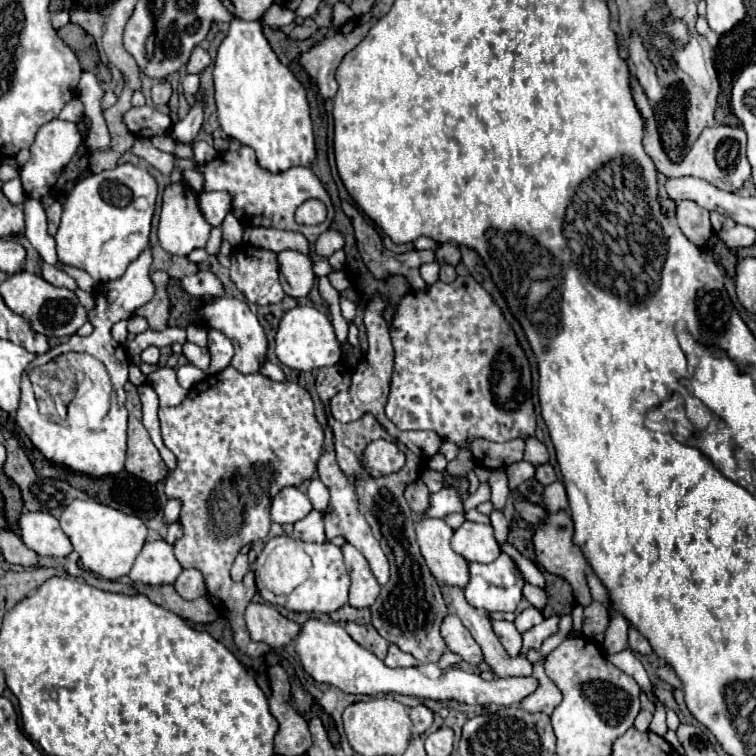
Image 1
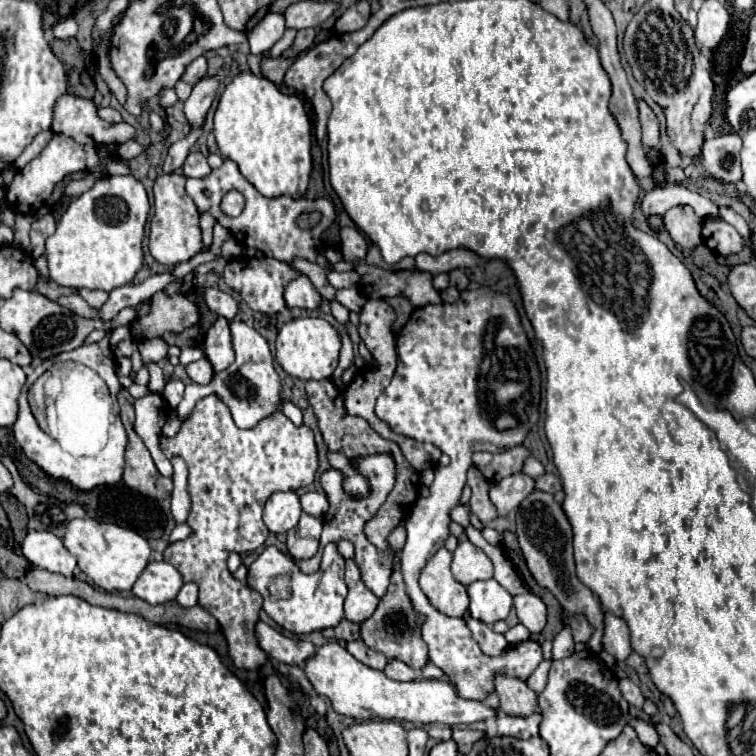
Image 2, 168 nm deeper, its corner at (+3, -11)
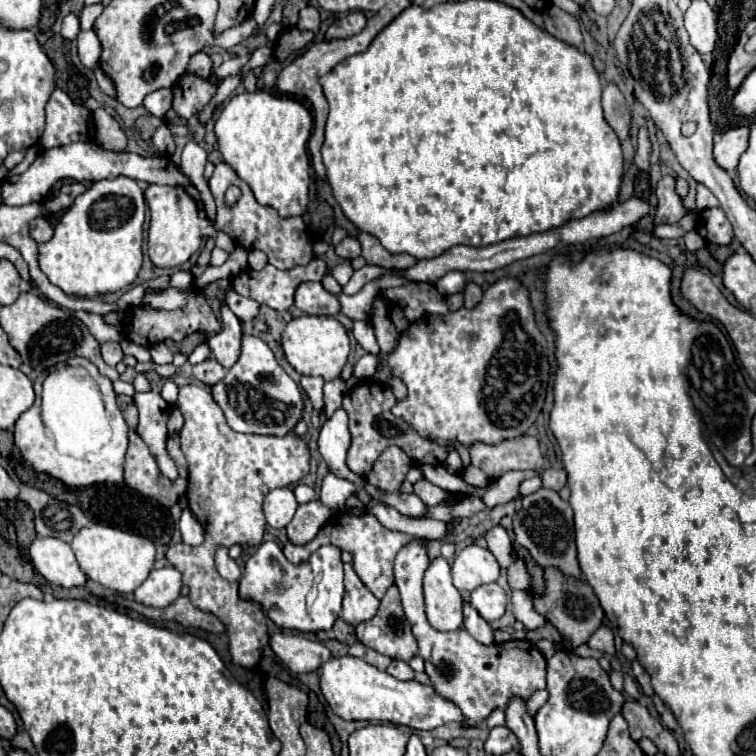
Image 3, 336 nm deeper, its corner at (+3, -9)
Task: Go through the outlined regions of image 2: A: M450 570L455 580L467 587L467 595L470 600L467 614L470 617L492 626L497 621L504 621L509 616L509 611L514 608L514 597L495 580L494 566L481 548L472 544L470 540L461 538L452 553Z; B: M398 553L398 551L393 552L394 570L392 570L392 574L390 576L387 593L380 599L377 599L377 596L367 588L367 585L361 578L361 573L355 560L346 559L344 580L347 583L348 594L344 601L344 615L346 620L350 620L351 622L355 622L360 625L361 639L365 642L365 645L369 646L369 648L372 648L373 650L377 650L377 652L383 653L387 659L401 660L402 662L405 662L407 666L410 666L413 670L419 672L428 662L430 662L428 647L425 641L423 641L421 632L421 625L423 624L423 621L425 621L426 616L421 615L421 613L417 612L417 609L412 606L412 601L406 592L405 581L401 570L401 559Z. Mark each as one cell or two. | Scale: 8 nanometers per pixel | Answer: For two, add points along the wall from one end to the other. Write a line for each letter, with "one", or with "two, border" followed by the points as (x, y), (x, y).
A: two, border (493, 577), (476, 579), (467, 586)
B: two, border (379, 599), (374, 611), (360, 625)

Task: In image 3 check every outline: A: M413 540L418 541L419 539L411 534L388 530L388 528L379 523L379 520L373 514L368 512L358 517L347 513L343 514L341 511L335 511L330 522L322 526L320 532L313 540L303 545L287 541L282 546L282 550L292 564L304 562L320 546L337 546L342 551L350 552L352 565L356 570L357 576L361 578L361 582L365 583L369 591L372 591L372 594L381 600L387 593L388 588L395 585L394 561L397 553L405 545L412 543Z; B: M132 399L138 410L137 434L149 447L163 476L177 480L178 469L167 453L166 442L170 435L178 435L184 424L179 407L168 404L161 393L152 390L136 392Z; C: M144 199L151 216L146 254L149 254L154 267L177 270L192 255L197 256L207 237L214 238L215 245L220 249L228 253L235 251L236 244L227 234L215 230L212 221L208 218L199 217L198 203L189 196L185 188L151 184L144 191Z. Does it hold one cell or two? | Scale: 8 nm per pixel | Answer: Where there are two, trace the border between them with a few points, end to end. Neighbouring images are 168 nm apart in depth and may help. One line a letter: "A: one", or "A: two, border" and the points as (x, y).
A: one
B: two, border (173, 406), (166, 423), (169, 435)
C: one

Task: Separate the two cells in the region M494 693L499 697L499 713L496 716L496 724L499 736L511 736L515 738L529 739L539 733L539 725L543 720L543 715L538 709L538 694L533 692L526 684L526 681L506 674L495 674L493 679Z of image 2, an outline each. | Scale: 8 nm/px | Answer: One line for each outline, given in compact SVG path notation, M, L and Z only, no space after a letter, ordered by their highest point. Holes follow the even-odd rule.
M495 674L494 693L499 697L498 709L504 714L527 716L538 709L538 694L533 692L526 681L506 674Z
M540 709L527 716L504 714L499 711L496 718L499 736L529 739L530 736L538 735L543 715Z

